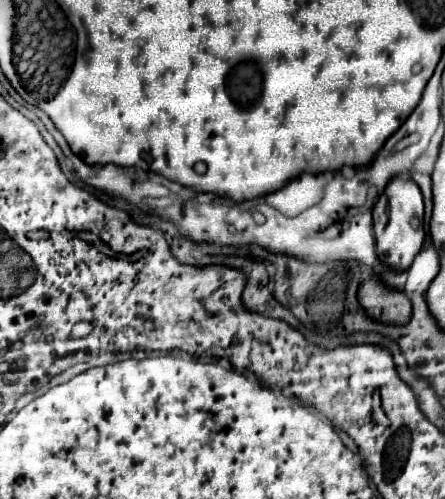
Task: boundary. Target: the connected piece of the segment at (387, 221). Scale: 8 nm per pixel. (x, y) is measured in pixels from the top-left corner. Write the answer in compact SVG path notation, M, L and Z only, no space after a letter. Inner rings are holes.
M394 176L384 194L384 206L374 208L374 230L376 230L376 248L380 260L392 268L408 268L420 250L420 236L416 234L416 226L422 226L422 192L420 188L404 176Z

